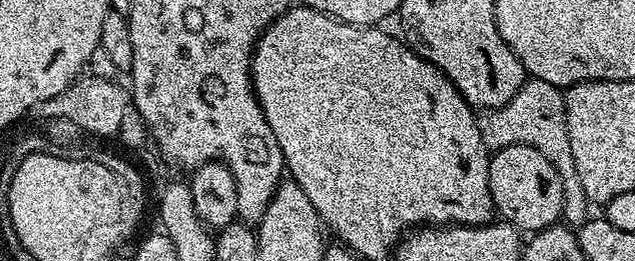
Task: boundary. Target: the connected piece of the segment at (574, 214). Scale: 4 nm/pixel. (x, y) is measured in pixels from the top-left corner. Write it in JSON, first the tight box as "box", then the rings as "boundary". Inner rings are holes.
{"box":[478,77,590,228],"boundary":[[[529,77],[524,87],[514,96],[514,100],[510,100],[510,104],[497,110],[483,111],[478,121],[482,140],[488,145],[489,151],[495,152],[507,146],[532,146],[538,152],[542,152],[542,156],[546,156],[550,164],[554,164],[564,185],[563,221],[569,227],[579,228],[589,221],[590,203],[582,188],[582,180],[578,180],[578,172],[574,168],[574,156],[570,152],[564,96],[565,91],[561,87],[546,80]]]}

